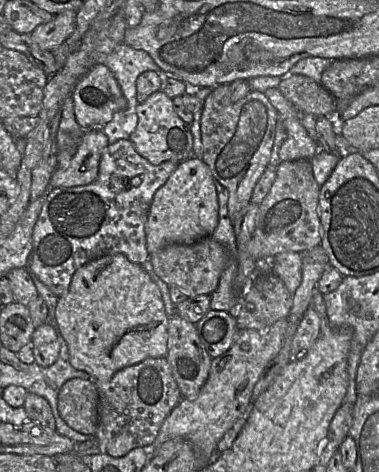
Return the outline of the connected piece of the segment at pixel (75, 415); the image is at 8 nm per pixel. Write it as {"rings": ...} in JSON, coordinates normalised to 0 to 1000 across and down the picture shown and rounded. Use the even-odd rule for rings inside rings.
{"rings":[[[245,803],[174,807],[153,835],[153,869],[193,911],[251,924],[259,903],[259,828]]]}

